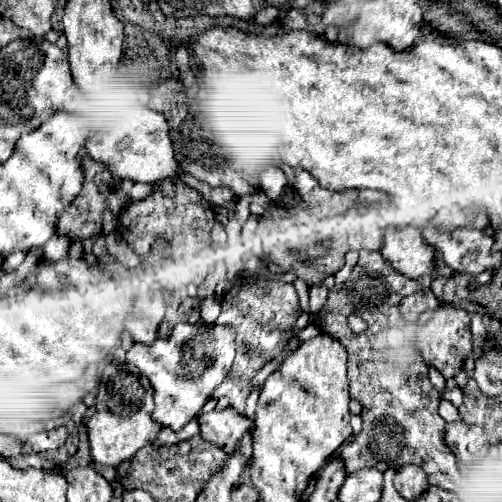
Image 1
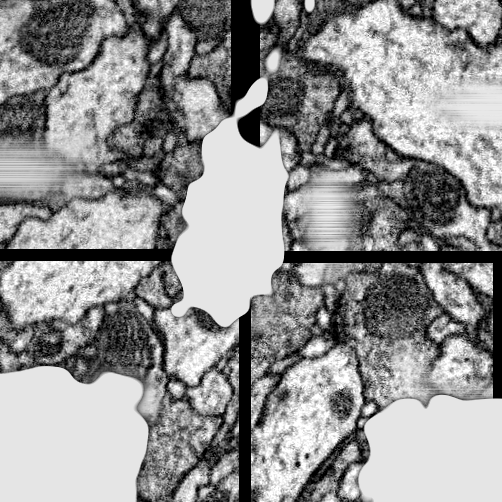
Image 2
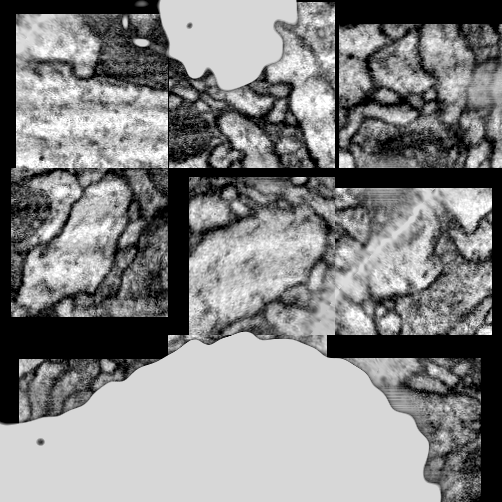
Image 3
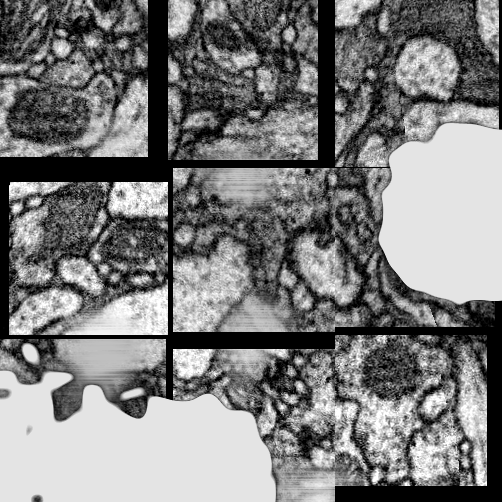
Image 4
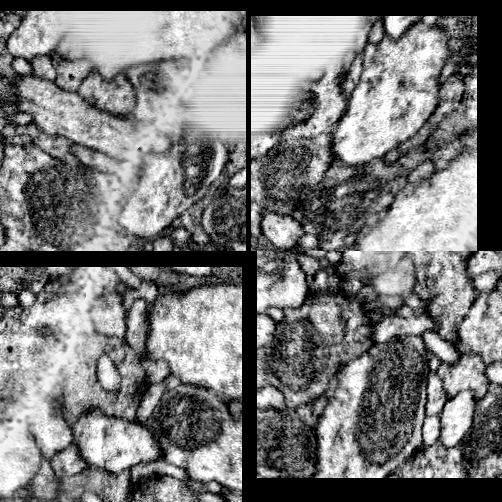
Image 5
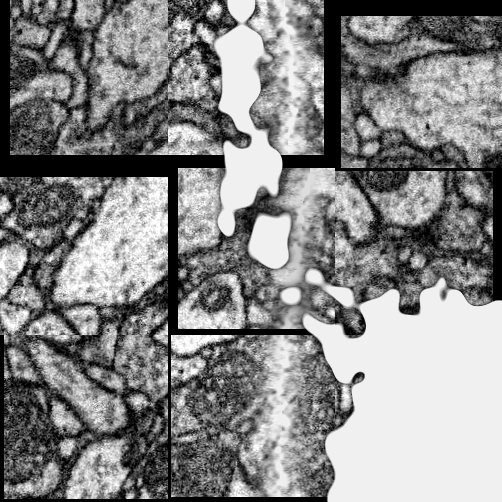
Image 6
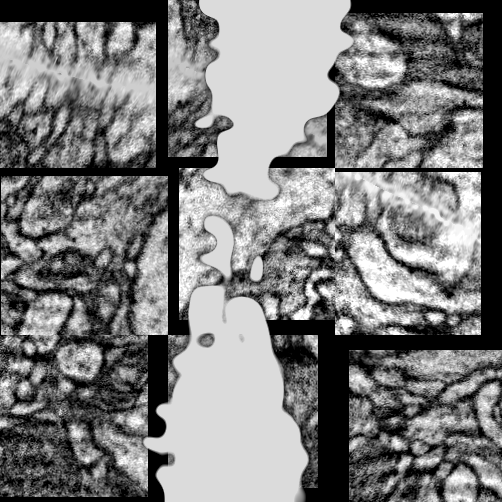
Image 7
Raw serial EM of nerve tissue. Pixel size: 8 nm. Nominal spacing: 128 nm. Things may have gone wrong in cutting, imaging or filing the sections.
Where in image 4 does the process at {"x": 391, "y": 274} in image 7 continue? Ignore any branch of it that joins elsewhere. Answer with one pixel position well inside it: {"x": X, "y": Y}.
{"x": 334, "y": 269}

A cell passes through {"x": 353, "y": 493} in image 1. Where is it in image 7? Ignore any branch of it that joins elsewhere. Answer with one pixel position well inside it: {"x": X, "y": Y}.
{"x": 460, "y": 491}

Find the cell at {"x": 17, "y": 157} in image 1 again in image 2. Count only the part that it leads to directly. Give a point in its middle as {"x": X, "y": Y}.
{"x": 82, "y": 110}

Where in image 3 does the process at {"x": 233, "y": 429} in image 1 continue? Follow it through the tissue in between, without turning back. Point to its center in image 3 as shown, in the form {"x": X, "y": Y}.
{"x": 480, "y": 247}

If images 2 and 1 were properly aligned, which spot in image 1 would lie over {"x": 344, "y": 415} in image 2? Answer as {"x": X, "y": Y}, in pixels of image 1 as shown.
{"x": 343, "y": 417}

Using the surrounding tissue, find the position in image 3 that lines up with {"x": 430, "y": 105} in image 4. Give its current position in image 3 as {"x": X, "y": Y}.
{"x": 68, "y": 82}

